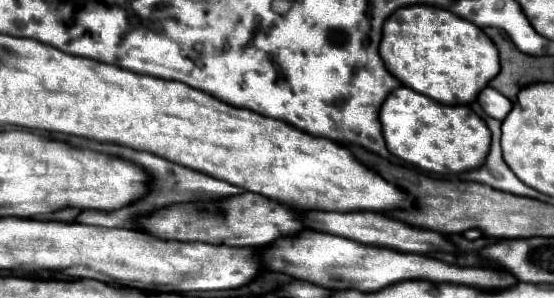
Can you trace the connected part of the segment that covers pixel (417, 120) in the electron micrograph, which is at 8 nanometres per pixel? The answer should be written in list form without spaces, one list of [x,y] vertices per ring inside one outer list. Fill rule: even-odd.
[[[409,87],[395,89],[381,107],[383,137],[387,149],[427,173],[451,177],[465,173],[467,169],[477,169],[489,153],[489,127],[485,121],[471,111],[467,105],[441,105],[433,99],[415,93]]]

